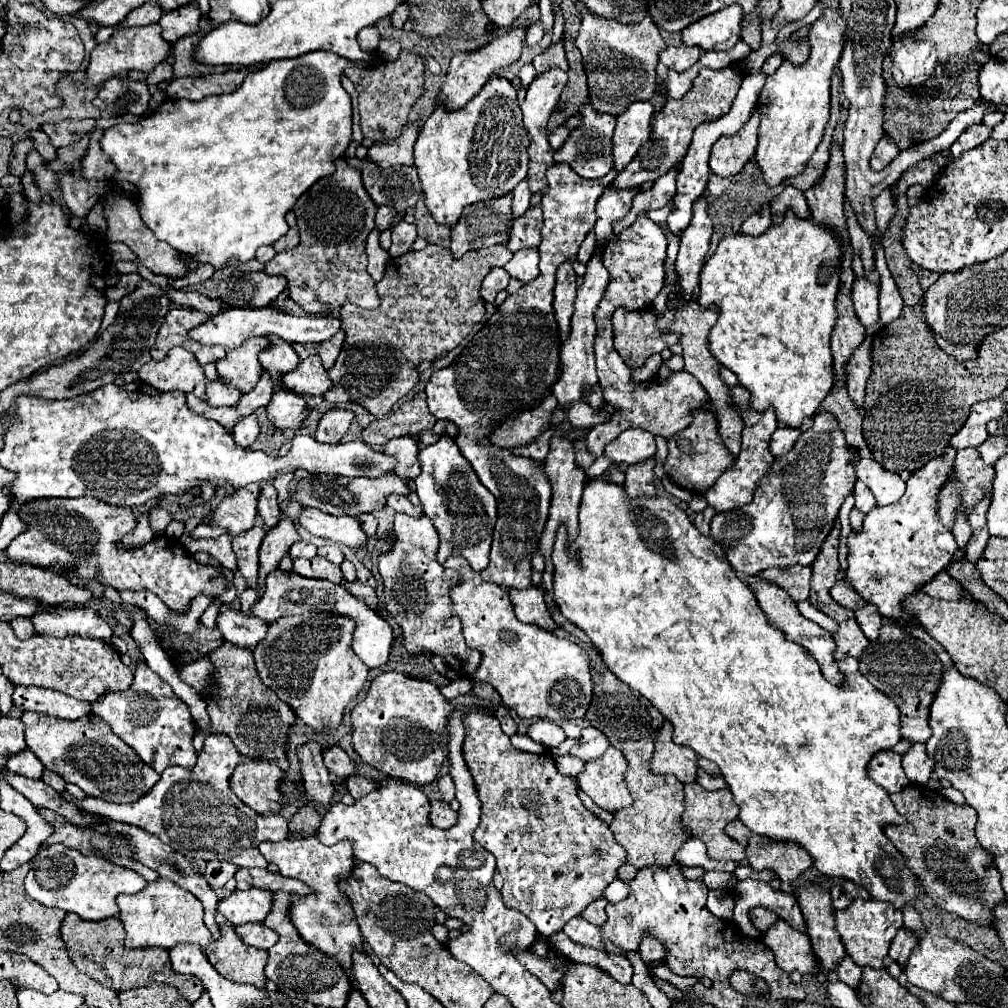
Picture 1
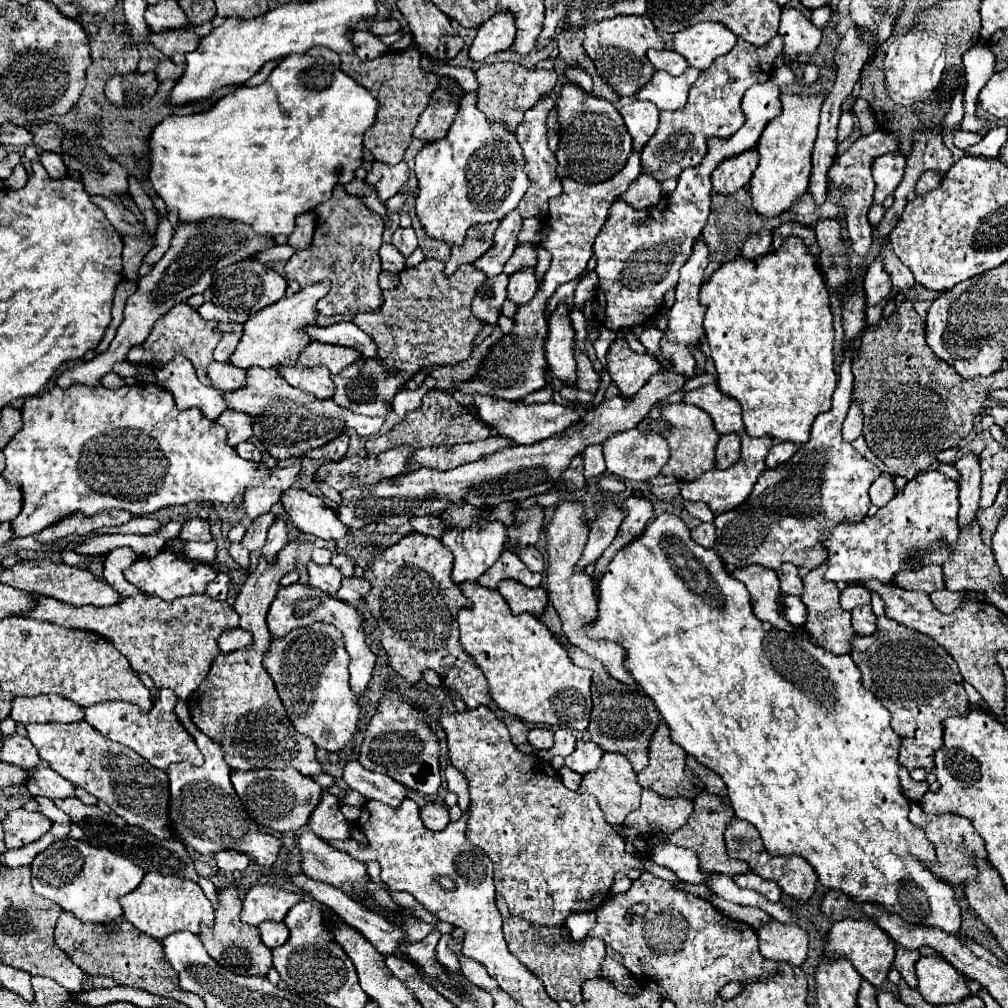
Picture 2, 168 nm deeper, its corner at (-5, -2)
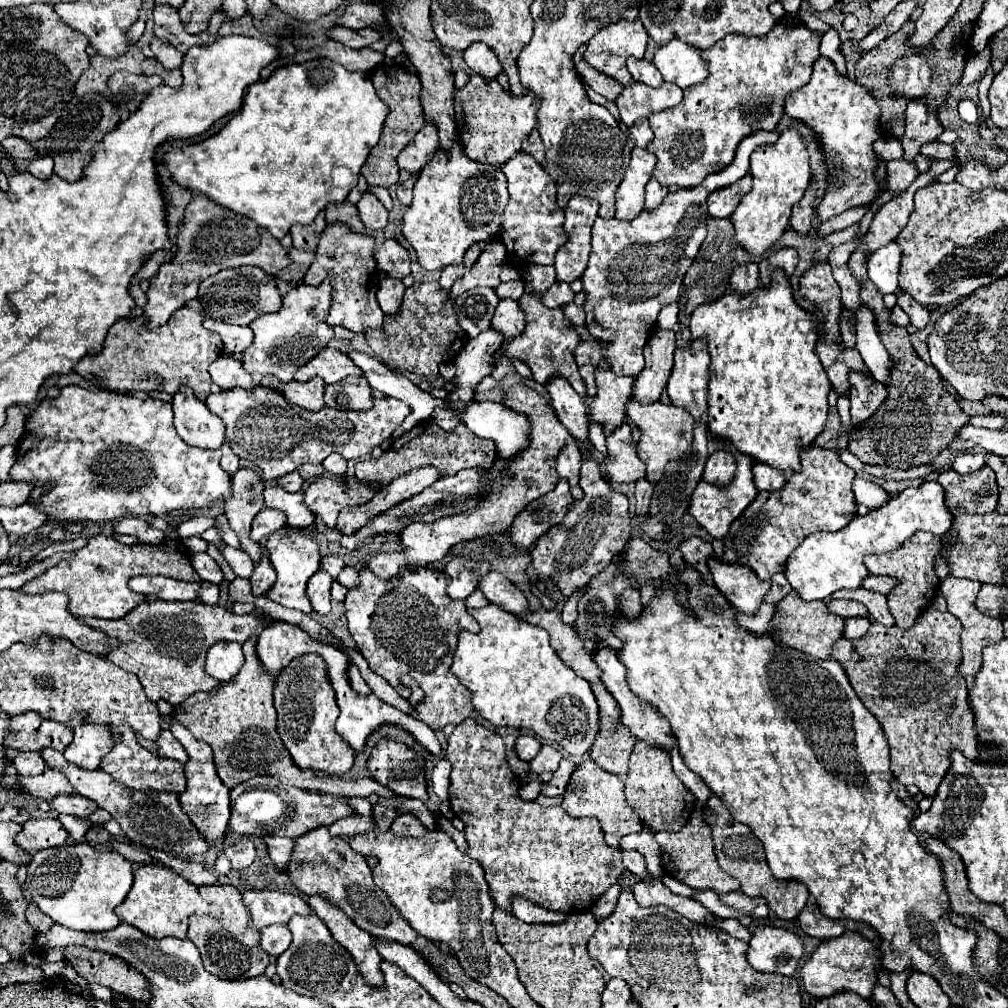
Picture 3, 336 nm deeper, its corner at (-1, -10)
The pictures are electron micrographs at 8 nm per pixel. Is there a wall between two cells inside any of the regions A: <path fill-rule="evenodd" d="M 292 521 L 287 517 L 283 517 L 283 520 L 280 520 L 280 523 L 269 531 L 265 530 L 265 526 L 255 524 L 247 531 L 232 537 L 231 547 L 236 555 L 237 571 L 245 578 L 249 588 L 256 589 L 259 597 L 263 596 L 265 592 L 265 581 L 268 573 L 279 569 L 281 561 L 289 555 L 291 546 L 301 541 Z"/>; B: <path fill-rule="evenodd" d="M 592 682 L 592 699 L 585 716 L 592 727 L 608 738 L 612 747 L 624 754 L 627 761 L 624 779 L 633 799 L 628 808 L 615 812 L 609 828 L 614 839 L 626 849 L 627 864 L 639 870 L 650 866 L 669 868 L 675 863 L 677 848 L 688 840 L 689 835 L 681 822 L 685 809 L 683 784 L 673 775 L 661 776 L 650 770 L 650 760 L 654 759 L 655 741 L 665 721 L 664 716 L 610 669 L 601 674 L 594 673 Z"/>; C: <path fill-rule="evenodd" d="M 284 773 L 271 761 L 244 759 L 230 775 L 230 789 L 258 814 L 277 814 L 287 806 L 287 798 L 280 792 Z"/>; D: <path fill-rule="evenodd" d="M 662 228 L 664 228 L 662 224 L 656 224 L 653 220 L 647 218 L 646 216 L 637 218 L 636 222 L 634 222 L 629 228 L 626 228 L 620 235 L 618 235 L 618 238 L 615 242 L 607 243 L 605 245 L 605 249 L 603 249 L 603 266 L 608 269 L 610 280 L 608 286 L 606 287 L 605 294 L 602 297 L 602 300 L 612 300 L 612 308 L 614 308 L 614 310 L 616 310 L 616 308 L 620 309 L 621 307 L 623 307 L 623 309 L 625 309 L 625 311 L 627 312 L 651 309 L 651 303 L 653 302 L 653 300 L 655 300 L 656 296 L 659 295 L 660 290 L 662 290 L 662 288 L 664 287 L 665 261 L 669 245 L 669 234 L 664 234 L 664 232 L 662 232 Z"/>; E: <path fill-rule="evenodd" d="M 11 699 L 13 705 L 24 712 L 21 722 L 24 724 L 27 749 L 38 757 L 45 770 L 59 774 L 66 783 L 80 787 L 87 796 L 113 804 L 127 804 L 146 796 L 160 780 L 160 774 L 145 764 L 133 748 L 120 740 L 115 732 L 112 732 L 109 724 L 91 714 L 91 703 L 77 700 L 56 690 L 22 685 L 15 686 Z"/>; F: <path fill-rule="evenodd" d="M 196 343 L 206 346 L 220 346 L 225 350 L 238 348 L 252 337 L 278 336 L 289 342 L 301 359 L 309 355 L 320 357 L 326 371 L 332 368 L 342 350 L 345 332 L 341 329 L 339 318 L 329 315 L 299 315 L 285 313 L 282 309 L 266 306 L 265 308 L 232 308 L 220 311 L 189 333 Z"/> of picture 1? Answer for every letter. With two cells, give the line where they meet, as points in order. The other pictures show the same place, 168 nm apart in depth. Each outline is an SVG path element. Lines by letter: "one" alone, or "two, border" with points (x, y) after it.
A: two, border (267, 531), (258, 548), (256, 588)
B: one
C: one
D: one
E: two, border (24, 712), (33, 711), (61, 719), (78, 719), (90, 713)
F: two, border (341, 329), (323, 341), (294, 342), (291, 344)

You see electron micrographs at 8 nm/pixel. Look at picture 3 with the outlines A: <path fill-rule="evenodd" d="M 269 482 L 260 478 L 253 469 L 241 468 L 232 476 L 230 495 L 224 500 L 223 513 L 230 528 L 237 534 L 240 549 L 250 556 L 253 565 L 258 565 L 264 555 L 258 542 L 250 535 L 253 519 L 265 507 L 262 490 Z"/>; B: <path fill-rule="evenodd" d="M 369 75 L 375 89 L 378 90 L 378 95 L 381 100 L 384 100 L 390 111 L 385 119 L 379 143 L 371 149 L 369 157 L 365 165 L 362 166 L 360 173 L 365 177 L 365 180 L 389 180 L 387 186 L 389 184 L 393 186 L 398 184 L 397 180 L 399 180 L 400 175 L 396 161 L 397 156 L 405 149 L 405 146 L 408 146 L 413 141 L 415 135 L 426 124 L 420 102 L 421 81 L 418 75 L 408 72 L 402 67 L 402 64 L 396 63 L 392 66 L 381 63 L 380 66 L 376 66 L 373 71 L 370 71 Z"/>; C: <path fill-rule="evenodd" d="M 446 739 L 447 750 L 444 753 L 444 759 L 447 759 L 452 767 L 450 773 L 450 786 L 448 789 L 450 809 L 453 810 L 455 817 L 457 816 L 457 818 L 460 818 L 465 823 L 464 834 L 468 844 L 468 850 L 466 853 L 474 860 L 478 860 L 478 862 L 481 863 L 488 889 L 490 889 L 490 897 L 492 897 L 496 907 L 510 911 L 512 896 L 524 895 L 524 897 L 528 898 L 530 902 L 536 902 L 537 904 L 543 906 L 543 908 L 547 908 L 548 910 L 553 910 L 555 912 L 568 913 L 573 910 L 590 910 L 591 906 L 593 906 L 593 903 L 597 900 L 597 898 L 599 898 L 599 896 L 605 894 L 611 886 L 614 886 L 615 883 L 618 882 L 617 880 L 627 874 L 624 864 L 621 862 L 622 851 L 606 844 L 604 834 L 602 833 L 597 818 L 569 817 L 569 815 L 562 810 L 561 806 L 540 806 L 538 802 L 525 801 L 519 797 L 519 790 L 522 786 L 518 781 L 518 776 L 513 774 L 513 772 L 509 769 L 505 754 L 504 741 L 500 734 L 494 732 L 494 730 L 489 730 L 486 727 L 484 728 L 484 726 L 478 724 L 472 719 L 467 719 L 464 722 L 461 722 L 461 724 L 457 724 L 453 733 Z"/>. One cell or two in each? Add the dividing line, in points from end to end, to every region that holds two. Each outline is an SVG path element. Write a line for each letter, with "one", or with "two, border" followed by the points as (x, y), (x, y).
A: one
B: one
C: one

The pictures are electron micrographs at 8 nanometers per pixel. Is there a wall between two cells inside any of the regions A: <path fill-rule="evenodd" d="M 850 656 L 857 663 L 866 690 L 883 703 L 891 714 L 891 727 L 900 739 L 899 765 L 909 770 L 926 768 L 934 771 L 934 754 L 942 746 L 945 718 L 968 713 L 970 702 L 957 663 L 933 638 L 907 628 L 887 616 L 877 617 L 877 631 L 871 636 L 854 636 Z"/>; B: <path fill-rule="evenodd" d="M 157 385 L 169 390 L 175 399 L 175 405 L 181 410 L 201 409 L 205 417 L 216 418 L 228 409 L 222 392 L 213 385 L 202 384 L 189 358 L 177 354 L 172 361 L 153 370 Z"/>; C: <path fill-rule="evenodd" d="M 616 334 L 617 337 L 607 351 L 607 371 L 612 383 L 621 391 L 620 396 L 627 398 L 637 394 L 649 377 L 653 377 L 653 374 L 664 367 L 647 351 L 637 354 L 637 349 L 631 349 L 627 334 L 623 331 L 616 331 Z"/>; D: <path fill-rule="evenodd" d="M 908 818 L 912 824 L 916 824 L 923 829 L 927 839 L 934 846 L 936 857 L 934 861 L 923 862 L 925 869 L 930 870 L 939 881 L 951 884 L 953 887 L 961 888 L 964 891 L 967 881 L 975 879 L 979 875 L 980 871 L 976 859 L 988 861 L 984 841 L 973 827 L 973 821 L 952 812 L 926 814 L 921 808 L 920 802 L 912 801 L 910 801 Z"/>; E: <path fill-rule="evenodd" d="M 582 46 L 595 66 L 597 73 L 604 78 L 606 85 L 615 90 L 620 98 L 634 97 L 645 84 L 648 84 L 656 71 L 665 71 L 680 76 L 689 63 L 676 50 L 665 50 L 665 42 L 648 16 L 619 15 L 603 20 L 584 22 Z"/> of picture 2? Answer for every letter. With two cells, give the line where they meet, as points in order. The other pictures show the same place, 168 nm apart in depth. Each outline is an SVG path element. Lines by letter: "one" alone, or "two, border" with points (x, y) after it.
A: one
B: one
C: one
D: one
E: two, border (664, 49), (650, 48), (646, 52), (646, 56), (655, 71)

